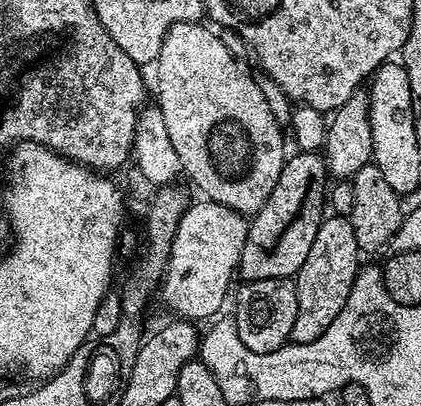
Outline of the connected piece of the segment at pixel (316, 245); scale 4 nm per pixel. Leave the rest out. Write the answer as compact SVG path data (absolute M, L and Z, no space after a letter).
M327 215L316 230L316 242L312 242L312 250L308 250L308 258L296 277L298 309L290 335L293 343L316 342L316 338L320 338L320 334L324 334L324 330L336 322L336 314L344 310L352 282L358 276L358 256L360 257L360 249L356 242L356 230L352 230L349 216Z

